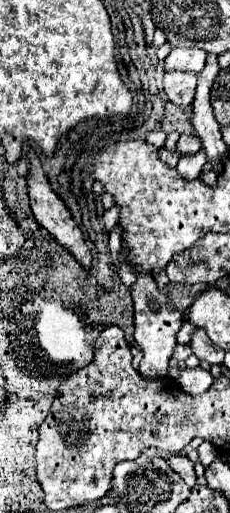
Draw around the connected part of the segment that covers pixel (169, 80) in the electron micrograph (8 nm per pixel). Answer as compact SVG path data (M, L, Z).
M170 71L164 75L164 91L166 91L168 99L178 107L192 105L196 83L198 83L196 73Z

